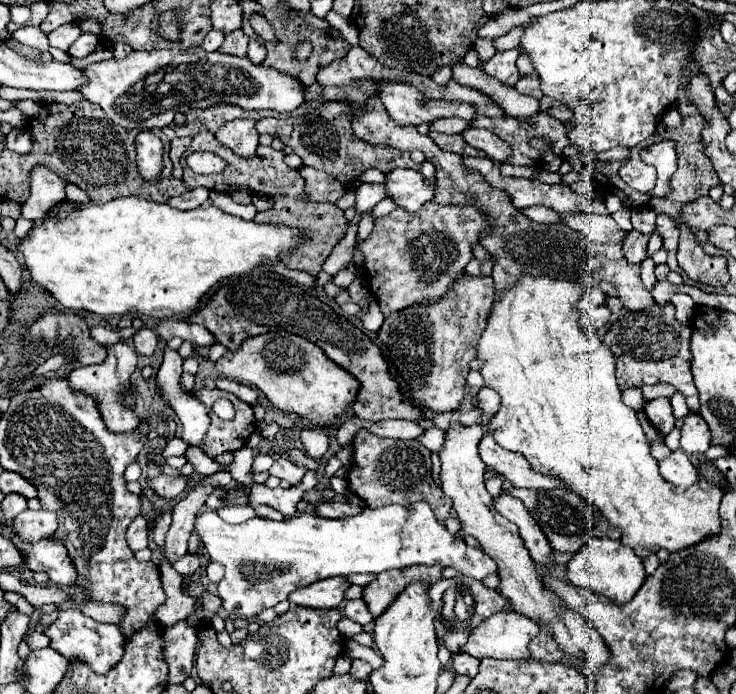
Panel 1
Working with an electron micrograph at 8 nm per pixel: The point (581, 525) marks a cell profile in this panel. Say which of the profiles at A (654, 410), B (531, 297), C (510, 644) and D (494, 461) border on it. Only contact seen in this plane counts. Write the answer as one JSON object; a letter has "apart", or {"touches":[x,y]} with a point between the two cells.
{"A":"apart","B":{"touches":[596,509]},"C":"apart","D":{"touches":[539,488]}}

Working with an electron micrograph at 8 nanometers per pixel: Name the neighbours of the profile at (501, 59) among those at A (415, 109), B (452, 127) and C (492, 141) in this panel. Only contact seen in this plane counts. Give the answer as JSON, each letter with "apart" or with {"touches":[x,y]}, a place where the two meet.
{"A":"apart","B":"apart","C":"apart"}

